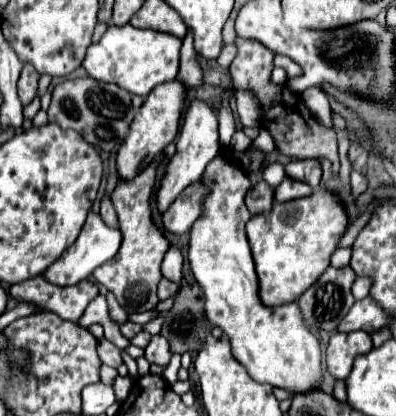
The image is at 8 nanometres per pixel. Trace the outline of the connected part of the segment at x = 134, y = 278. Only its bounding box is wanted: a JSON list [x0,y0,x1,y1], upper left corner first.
[94,154,170,312]

